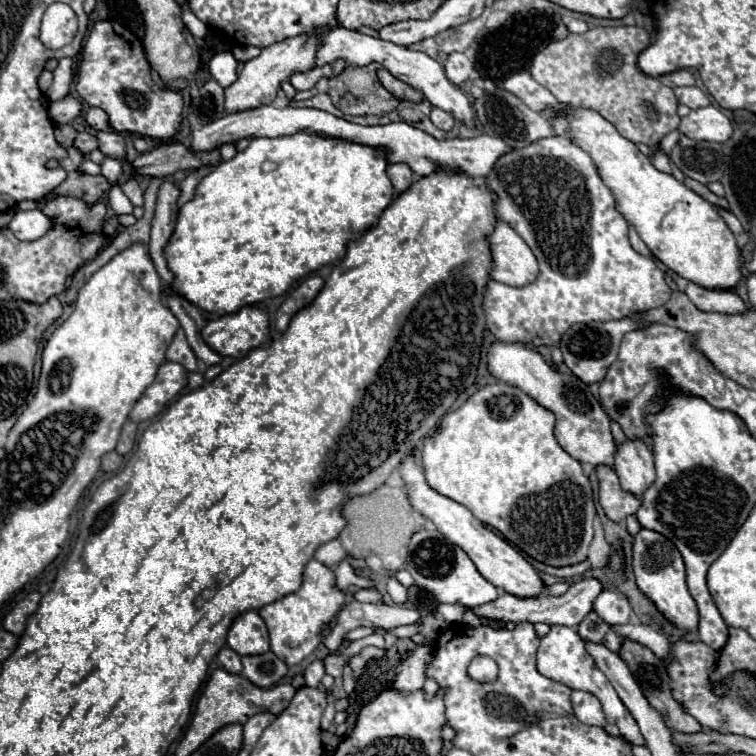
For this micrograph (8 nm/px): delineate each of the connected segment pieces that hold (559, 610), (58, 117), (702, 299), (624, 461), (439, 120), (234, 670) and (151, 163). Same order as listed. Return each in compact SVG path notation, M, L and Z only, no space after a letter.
M583 578L575 584L571 584L571 588L563 594L563 596L547 596L547 594L541 594L537 598L517 598L517 596L511 596L511 594L503 594L499 596L497 600L489 602L489 604L483 604L483 606L475 606L475 608L469 608L473 610L479 618L489 618L489 620L501 620L501 622L545 622L545 624L561 624L561 626L569 626L569 628L575 628L593 608L593 602L595 598L601 594L603 590L603 584L599 578Z
M65 96L59 102L51 102L49 104L49 120L55 126L61 124L69 124L73 118L77 118L81 114L81 104L73 98L73 96Z
M689 284L685 294L703 312L725 312L725 314L745 312L745 304L735 292L705 290L705 288L697 286L697 284Z
M627 440L617 450L615 472L619 476L621 488L641 498L645 490L655 482L653 454L641 440Z
M431 108L431 122L433 122L437 128L441 128L441 130L447 132L447 130L453 128L455 118L453 118L449 112L441 110L441 108Z
M221 648L219 650L219 654L217 654L217 658L219 658L219 662L223 664L223 668L227 670L227 672L231 672L231 674L239 674L241 670L243 670L243 666L241 666L241 658L239 658L239 654L235 652L235 650L231 650L231 648Z
M163 144L153 152L137 156L133 162L123 164L123 174L117 184L125 184L133 176L149 176L149 178L167 178L177 170L195 170L205 164L219 164L219 150L191 154L183 144Z

